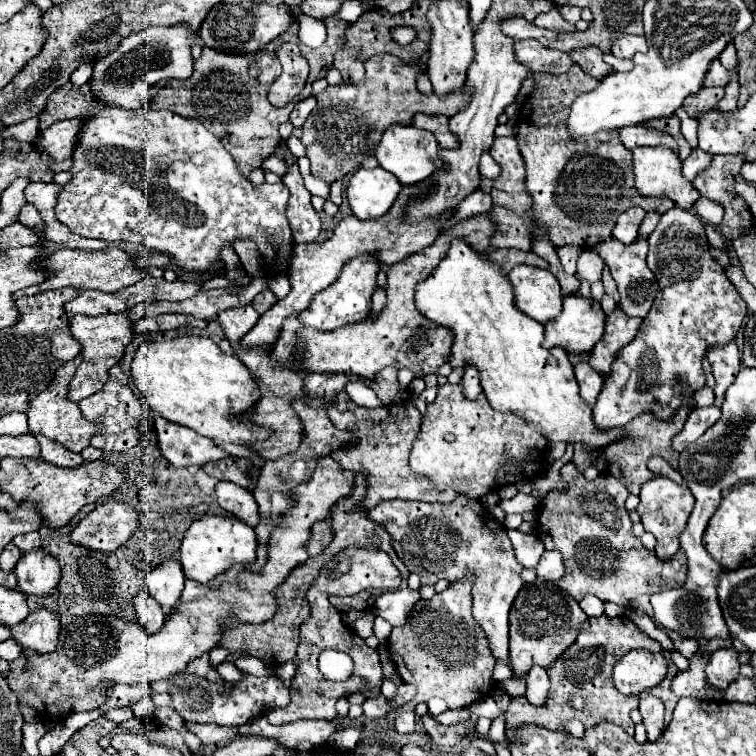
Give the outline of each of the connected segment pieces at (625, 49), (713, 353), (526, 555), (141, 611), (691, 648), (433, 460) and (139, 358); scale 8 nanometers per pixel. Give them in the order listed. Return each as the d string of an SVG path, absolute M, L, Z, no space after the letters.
M625 34L625 36L619 36L617 40L613 40L611 52L617 58L631 58L635 52L647 52L647 42L643 36Z
M731 340L729 344L725 344L721 348L711 346L707 350L707 360L709 360L709 364L713 368L713 376L717 380L715 406L721 406L725 390L733 384L733 380L735 380L735 376L739 372L739 366L741 366L741 356L739 356L735 340Z
M507 529L506 532L509 534L509 538L511 538L513 548L515 548L517 560L525 568L535 568L537 560L541 558L541 552L545 552L543 542L535 534L521 534L516 529Z
M141 590L141 594L135 598L135 610L137 610L139 622L141 622L141 626L145 628L147 634L159 632L161 626L165 624L165 612L163 612L163 608L145 590Z
M669 631L668 635L671 640L673 640L673 644L675 645L675 649L681 654L686 657L687 659L690 659L693 657L693 654L695 654L700 646L699 641L695 640L694 638L681 638L676 632Z
M445 384L439 388L437 400L427 406L427 416L423 418L421 434L411 448L409 468L413 470L413 474L431 480L437 490L451 488L451 490L457 490L461 496L477 500L479 496L485 496L493 488L499 490L503 486L497 480L503 464L523 464L537 452L539 452L539 456L541 456L541 452L545 454L547 448L549 448L549 442L545 440L545 436L541 436L537 430L529 428L529 424L525 424L523 418L519 418L515 414L501 414L501 412L493 410L483 394L473 402L463 398L461 384L457 384L457 386Z
M175 336L169 340L161 340L161 342L143 342L133 356L131 376L135 380L135 386L145 396L149 408L155 414L159 414L159 416L163 416L175 424L187 426L201 436L217 438L219 442L235 442L235 444L249 444L253 440L265 440L269 436L267 428L257 426L257 430L255 430L251 422L247 424L247 422L237 420L237 416L247 412L255 404L255 400L259 398L257 382L249 374L247 366L237 356L223 354L219 350L219 346L209 338Z

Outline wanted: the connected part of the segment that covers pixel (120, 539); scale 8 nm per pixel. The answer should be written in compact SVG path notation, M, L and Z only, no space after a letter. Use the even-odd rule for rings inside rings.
M101 502L83 518L83 534L71 534L73 544L111 554L137 530L139 514L127 502Z

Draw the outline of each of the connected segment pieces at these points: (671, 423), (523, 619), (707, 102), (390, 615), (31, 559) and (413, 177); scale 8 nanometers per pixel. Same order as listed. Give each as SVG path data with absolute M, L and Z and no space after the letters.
M681 406L681 408L673 414L671 420L657 420L651 412L643 412L643 414L639 414L635 420L631 420L629 424L625 424L627 436L623 436L621 440L617 440L617 442L613 442L613 444L609 444L609 446L603 448L603 454L605 454L607 460L609 460L607 472L611 470L611 474L617 476L617 478L625 484L625 488L629 490L629 494L639 494L643 482L647 482L647 480L651 480L653 476L657 476L657 474L653 474L653 472L647 468L647 460L649 460L651 456L661 456L661 458L665 458L665 460L671 464L671 468L677 468L679 452L673 450L671 440L673 440L673 436L677 436L677 432L681 432L681 428L683 428L683 424L685 424L685 420L687 420L687 414L689 414L689 410L687 410L685 406Z
M535 580L533 584L525 584L511 608L509 616L509 654L511 654L511 668L513 676L523 676L529 672L533 664L547 668L557 656L569 648L577 634L589 626L587 614L579 608L579 604L563 592L557 584L547 580Z
M701 88L701 92L693 94L693 96L687 96L685 102L683 102L683 108L685 112L693 118L693 116L699 116L701 112L709 110L709 108L715 108L717 102L723 98L725 94L725 88Z
M403 588L397 592L387 592L375 600L375 614L383 616L391 626L403 626L407 612L421 600L419 590Z
M43 550L23 554L15 566L15 574L19 590L25 596L37 598L51 596L61 580L61 568L57 560Z
M393 124L385 130L385 134L377 146L375 158L379 160L379 166L385 168L387 172L393 172L397 176L397 180L401 180L403 186L415 186L419 182L427 180L439 168L437 150L439 150L439 144L431 132L419 130L415 126Z

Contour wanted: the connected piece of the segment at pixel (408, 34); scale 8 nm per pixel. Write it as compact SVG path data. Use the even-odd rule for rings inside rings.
M396 27L390 31L391 37L399 44L411 44L415 40L414 29L411 27Z

